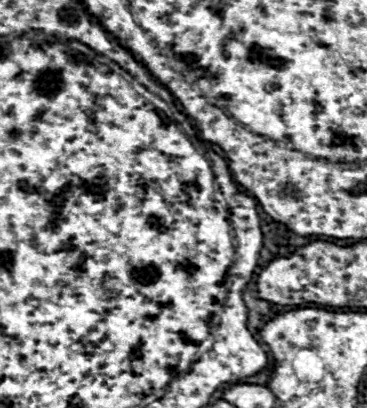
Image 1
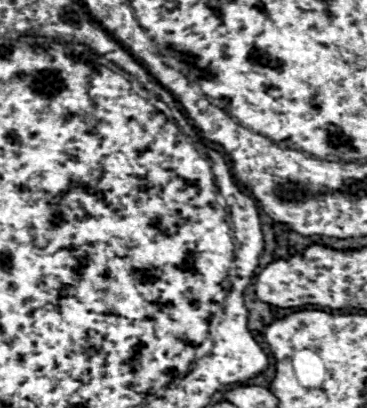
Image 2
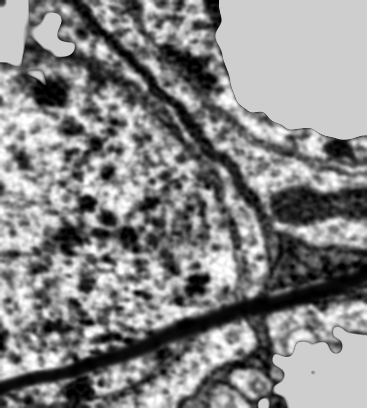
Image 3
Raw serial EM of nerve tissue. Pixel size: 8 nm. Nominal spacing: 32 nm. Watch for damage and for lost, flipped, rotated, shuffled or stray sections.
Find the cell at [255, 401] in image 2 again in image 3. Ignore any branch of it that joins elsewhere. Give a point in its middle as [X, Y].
[256, 383]

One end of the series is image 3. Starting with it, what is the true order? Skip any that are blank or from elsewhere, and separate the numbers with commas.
3, 2, 1

